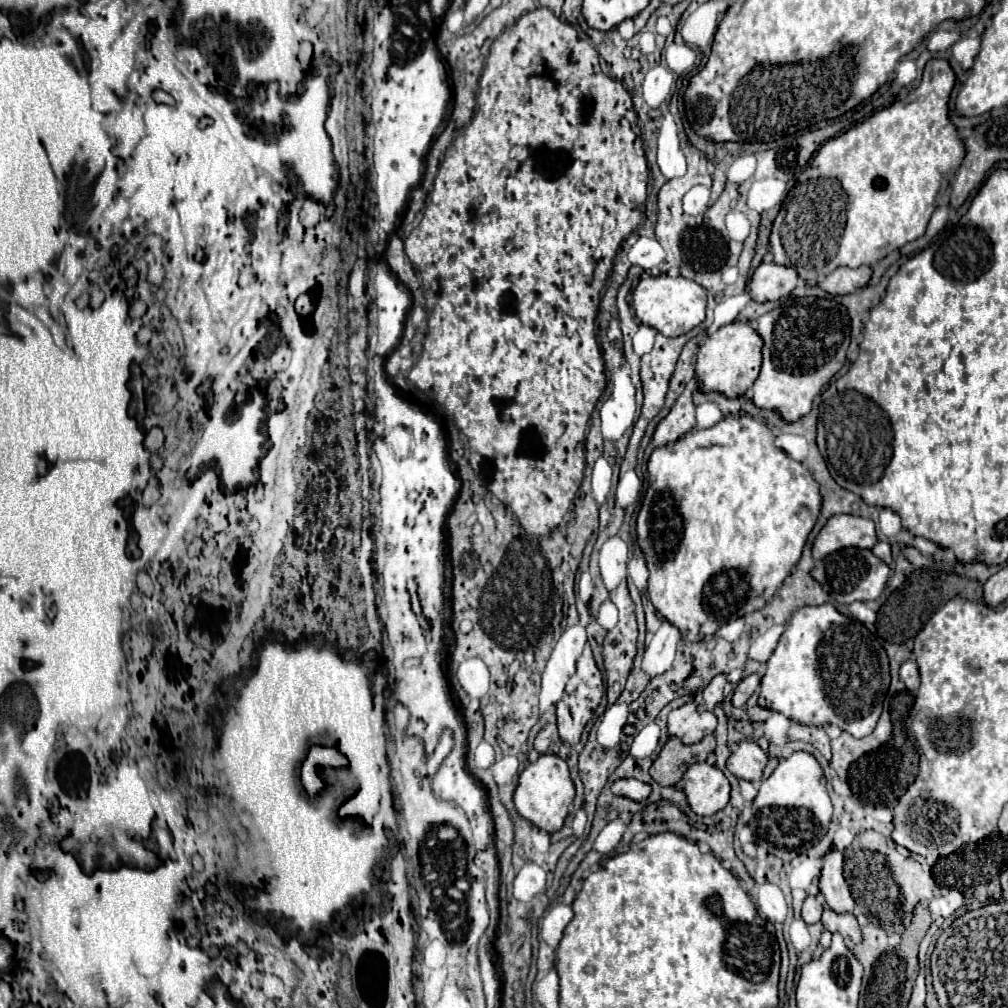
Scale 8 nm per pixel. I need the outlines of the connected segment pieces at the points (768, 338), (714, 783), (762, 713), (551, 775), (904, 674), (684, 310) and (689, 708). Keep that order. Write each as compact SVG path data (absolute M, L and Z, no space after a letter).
M792 298L784 302L780 308L758 318L756 332L760 334L762 346L762 370L752 386L752 402L760 410L778 412L784 422L798 422L802 416L810 412L812 398L822 390L824 384L842 368L846 362L846 348L850 344L850 318L846 316L846 308L828 298Z
M698 762L698 764L692 764L684 776L682 776L682 792L686 794L686 800L688 800L688 806L692 808L694 814L698 816L712 816L716 814L718 810L722 810L728 800L730 800L730 782L728 778L716 768L716 766L710 766L706 762Z
M758 690L748 698L748 702L746 702L746 714L748 714L748 718L750 718L752 722L764 722L772 712L768 712L766 708L760 708L760 706L756 704L756 700L758 700Z
M542 754L534 764L528 764L528 768L518 776L518 786L514 792L514 806L516 812L528 820L532 826L552 834L558 832L564 824L564 818L572 806L574 800L574 784L570 780L568 766L560 756Z
M912 658L906 660L900 666L900 680L904 682L904 686L906 686L908 692L914 694L918 690L918 686L920 686L920 672L918 672L918 666L916 666L916 662Z
M646 276L638 282L638 286L632 290L630 296L632 296L630 306L636 318L664 336L686 334L704 320L706 294L680 294L680 280L668 280L666 276L660 278Z
M688 702L668 714L668 734L680 738L684 744L696 744L704 736L714 734L716 716L712 712L698 712L694 702Z

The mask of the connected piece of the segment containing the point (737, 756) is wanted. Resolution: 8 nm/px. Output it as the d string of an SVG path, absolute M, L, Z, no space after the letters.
M742 740L738 744L738 748L730 754L730 758L726 762L726 768L736 778L744 778L744 780L750 780L750 782L760 782L766 762L768 762L768 756L756 742Z

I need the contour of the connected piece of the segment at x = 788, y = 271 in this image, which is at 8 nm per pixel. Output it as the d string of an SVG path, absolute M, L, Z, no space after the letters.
M762 262L750 282L748 290L754 302L776 302L782 296L788 296L796 288L798 276L792 272L792 268L780 268L772 262Z

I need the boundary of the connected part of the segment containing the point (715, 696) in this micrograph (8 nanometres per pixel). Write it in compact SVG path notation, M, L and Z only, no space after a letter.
M718 674L712 678L712 682L702 690L702 700L704 700L704 708L706 710L714 710L716 704L720 704L724 700L724 686L728 684L724 674Z

